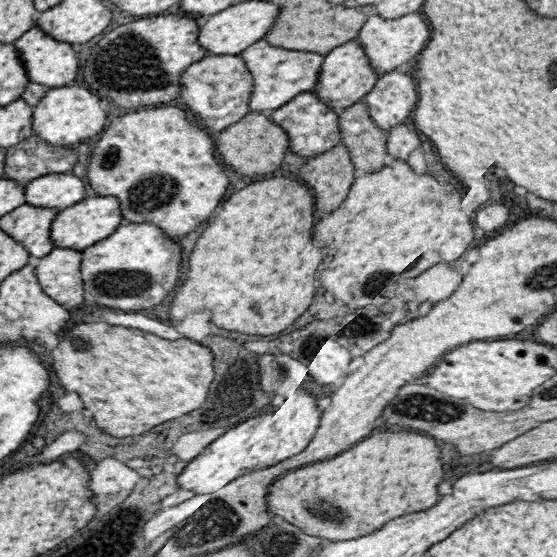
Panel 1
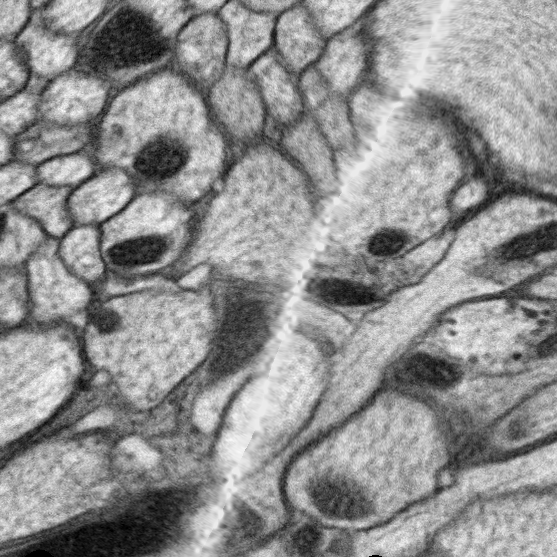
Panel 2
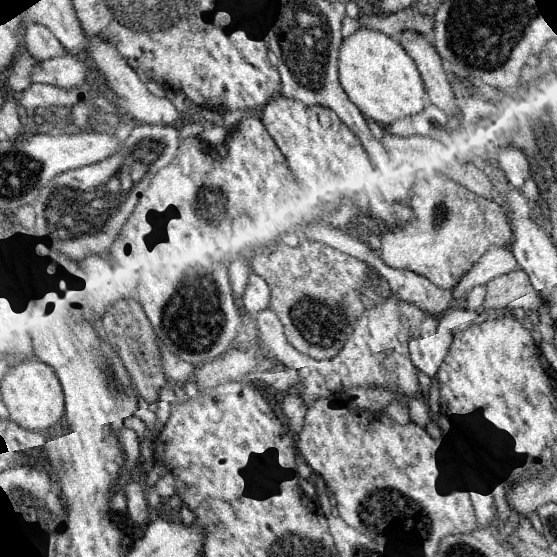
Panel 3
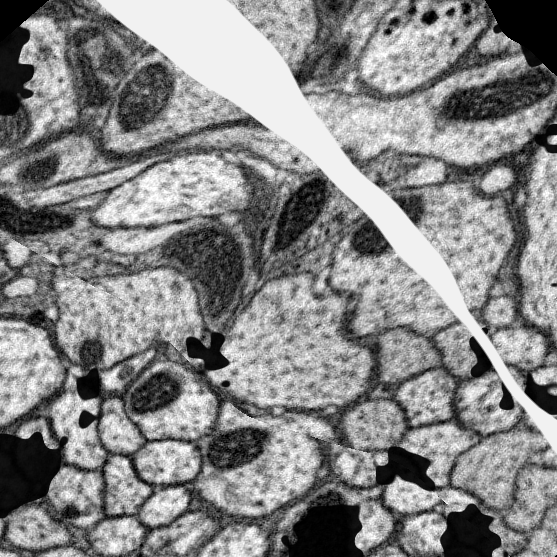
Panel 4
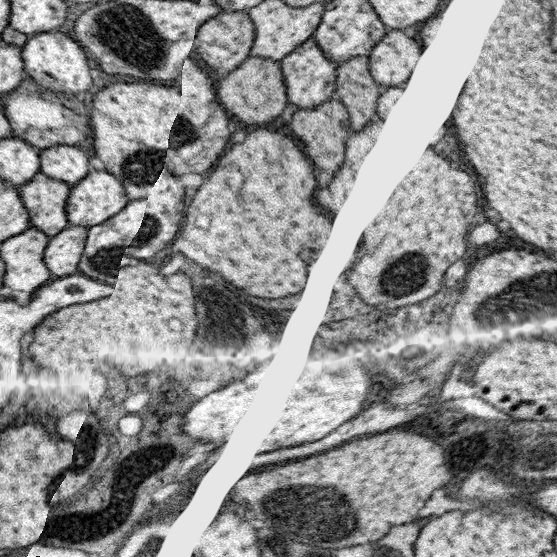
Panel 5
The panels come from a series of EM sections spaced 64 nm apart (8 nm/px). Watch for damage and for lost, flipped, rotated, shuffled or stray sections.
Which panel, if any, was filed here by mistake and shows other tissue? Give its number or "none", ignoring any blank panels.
3

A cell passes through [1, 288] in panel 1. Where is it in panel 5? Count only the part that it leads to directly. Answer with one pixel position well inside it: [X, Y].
[23, 252]

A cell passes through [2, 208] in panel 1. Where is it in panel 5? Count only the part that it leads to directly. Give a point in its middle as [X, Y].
[11, 162]

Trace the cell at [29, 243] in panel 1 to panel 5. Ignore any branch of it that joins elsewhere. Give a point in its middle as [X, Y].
[45, 199]

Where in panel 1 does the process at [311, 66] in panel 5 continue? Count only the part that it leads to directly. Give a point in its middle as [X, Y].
[312, 128]

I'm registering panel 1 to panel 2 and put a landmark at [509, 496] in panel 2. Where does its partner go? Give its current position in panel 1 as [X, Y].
[516, 499]

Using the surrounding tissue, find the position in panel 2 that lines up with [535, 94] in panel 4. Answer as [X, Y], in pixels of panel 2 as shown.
[546, 229]

